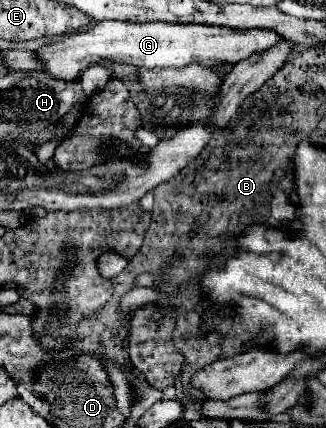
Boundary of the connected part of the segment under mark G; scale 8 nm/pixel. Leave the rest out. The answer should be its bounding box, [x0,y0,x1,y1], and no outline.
[33,20,257,82]

